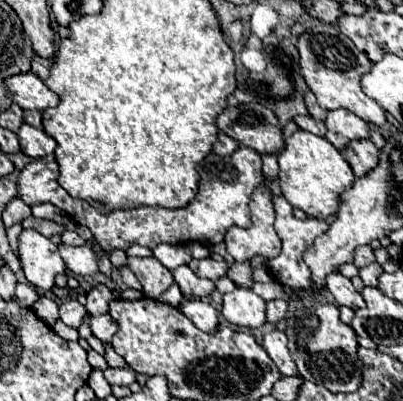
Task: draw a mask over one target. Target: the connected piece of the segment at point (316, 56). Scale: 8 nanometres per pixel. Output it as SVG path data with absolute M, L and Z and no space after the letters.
M319 23L319 25L307 29L305 33L299 35L297 49L299 49L299 57L301 57L301 75L305 77L305 83L309 85L309 89L313 91L313 95L317 97L317 101L323 109L343 107L377 127L381 127L385 123L383 109L377 105L377 101L367 97L359 85L361 75L371 69L371 61L353 45L351 39L347 39L339 31L339 27Z

